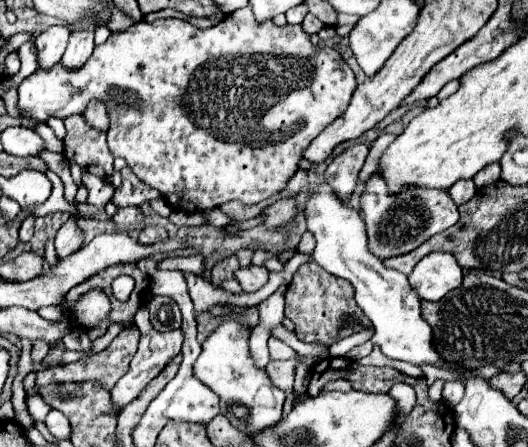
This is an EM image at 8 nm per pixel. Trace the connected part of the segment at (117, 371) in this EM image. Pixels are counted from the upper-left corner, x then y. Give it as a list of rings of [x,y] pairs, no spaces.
[[[128,326],[120,332],[120,336],[102,352],[94,354],[90,360],[78,360],[72,364],[64,364],[64,366],[54,366],[54,368],[46,368],[36,372],[36,386],[44,388],[48,384],[64,384],[64,382],[98,382],[102,388],[114,388],[114,384],[118,382],[118,378],[122,378],[132,362],[132,356],[136,354],[138,348],[138,340],[140,340],[140,332],[134,326]]]

